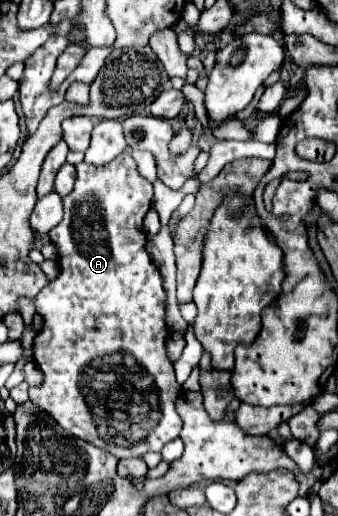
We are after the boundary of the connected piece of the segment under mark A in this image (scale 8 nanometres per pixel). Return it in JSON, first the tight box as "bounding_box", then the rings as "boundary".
{"bounding_box":[30,151,182,459],"boundary":[[[130,151],[120,153],[108,165],[96,167],[96,165],[80,163],[76,169],[78,169],[78,177],[76,177],[74,191],[64,199],[64,219],[48,233],[50,239],[58,245],[60,275],[56,277],[56,281],[48,283],[38,293],[38,297],[34,299],[36,311],[44,317],[44,327],[36,335],[36,343],[34,343],[34,361],[44,371],[44,383],[40,387],[30,387],[30,399],[32,399],[32,403],[36,407],[40,407],[48,415],[52,415],[56,419],[56,423],[62,429],[66,429],[68,433],[72,433],[74,437],[80,437],[80,439],[84,439],[84,441],[88,441],[88,443],[112,453],[118,459],[144,457],[148,451],[160,451],[168,441],[176,439],[180,435],[180,429],[182,429],[182,419],[180,419],[180,415],[174,409],[176,399],[182,393],[182,387],[176,383],[172,363],[166,357],[168,325],[166,325],[166,313],[164,313],[164,307],[166,307],[164,281],[162,281],[162,275],[160,275],[158,267],[152,263],[152,259],[150,259],[150,255],[146,251],[146,233],[142,233],[142,219],[144,219],[146,211],[152,207],[154,191],[152,191],[152,183],[138,173],[136,161],[132,159]]]}

